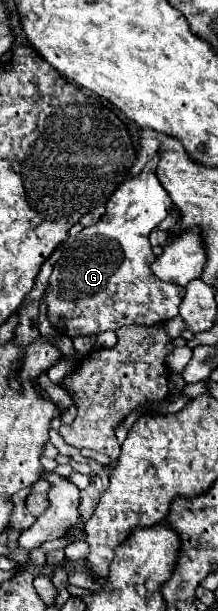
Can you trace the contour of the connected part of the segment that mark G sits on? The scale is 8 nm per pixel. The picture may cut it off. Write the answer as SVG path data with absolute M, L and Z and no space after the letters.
M154 156L148 166L140 172L138 178L130 178L122 182L122 186L110 196L106 202L106 214L96 224L84 228L76 238L68 236L64 242L62 256L54 264L54 272L50 276L50 288L46 290L46 308L48 320L54 328L60 326L58 320L64 320L60 328L64 336L78 338L78 336L92 336L106 330L118 330L122 326L156 326L164 320L172 320L178 316L178 306L184 298L184 288L178 284L162 282L154 278L150 264L156 260L152 246L148 242L150 232L172 212L172 200L158 182L154 174L154 166L158 156Z

